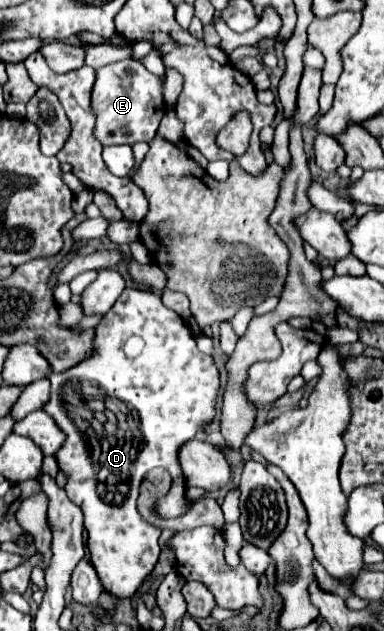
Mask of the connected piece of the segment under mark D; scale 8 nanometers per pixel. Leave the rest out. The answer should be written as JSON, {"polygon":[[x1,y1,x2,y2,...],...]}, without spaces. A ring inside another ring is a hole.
{"polygon":[[125,289,123,295,119,297,119,301,111,307,109,313,105,313,105,315,101,317,99,325,95,327,95,341,93,341,93,349,91,349,89,357,85,357,83,361,79,361,79,365,67,369,67,371,63,371,63,373,51,373,49,379,51,379,51,397,49,397,49,401,47,401,47,407,43,407,43,411,51,413,51,417,55,417,55,423,59,425,59,429,63,429,63,433,67,433,67,441,63,443,63,449,59,449,59,453,55,453,55,459,57,459,59,469,61,469,61,471,65,473,65,477,67,477,67,483,65,483,67,497,69,497,75,505,79,505,81,511,83,511,83,517,85,517,83,525,85,525,85,531,87,531,87,535,89,535,89,539,87,539,87,549,89,549,91,565,95,567,95,571,97,571,97,575,99,575,103,587,105,587,111,595,115,595,115,597,131,597,131,595,135,593,135,589,139,587,139,583,141,583,141,581,151,573,151,569,157,565,159,551,161,551,161,549,159,549,159,535,161,535,162,530,151,527,149,523,145,523,145,521,139,517,139,513,137,513,139,481,141,481,141,479,145,477,145,473,151,471,153,467,165,467,165,469,171,473,171,477,173,477,171,489,173,489,173,491,183,491,183,489,185,489,185,483,183,483,183,469,181,469,181,465,179,465,179,445,185,445,189,439,193,439,195,433,197,433,197,427,199,427,203,421,213,419,213,415,215,415,215,407,213,407,213,405,215,405,215,395,217,395,217,389,219,389,219,373,217,373,217,367,215,367,215,363,211,361,209,355,205,355,205,353,201,353,201,351,197,349,197,345,195,345,195,341,193,341,193,335,191,335,191,331,187,329,185,321,183,321,175,311,167,309,167,307,161,303,161,297,159,297,157,293,153,293,153,291,141,291,141,289],[73,381,89,381,89,383,95,383,95,385,99,385,109,397,115,397,115,399,123,401,123,403,131,409,131,413,127,413,125,425,103,421,103,423,101,423,103,429,93,429,91,425,87,427,85,421,79,421,77,415,73,415,73,409,71,409,71,385,73,385]]}

